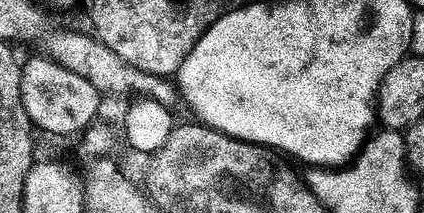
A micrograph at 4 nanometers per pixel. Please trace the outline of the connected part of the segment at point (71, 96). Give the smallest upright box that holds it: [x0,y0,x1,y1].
[20,56,104,138]

